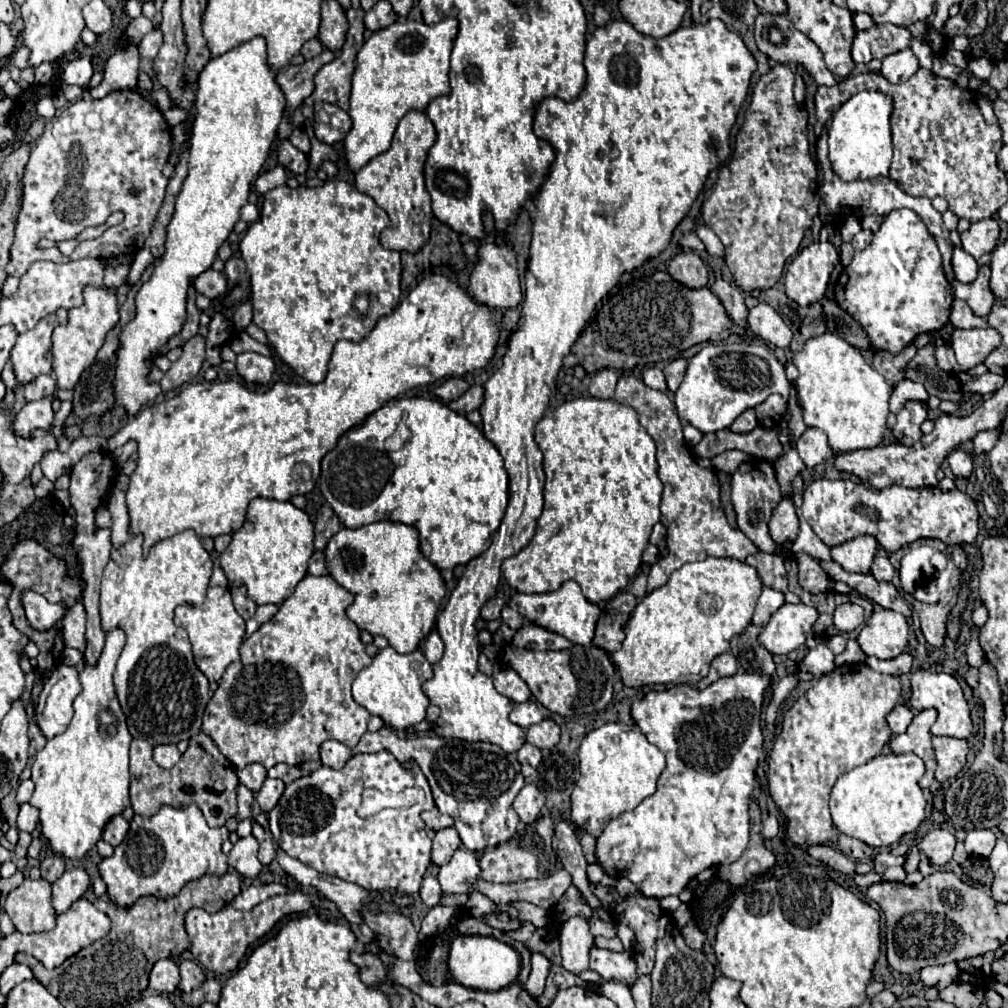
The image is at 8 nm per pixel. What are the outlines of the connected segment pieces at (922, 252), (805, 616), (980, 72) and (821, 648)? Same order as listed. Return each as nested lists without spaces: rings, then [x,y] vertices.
[[[893,210],[889,216],[885,216],[871,244],[865,250],[855,252],[853,262],[839,276],[835,296],[837,304],[845,312],[849,312],[869,334],[873,348],[887,350],[893,356],[899,354],[907,344],[911,344],[921,332],[941,330],[949,322],[953,302],[953,290],[943,274],[939,248],[913,210]]]
[[[801,602],[783,604],[771,616],[769,624],[763,626],[763,632],[759,634],[759,642],[771,654],[789,654],[805,644],[817,618],[819,612],[813,606]]]
[[[971,58],[969,62],[967,62],[967,70],[973,74],[973,76],[979,76],[979,78],[983,78],[983,80],[987,80],[989,78],[989,74],[991,74],[991,62],[987,60],[987,58]]]
[[[821,642],[819,646],[815,646],[815,648],[811,648],[807,652],[807,656],[803,658],[803,662],[799,664],[799,670],[811,672],[811,674],[815,674],[819,678],[823,674],[829,674],[835,668],[833,658],[835,658],[835,654]]]

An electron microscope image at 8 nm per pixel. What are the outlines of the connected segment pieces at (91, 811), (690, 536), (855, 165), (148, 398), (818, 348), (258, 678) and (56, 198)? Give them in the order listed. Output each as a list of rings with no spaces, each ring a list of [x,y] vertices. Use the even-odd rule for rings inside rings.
[[[121,628],[107,632],[97,666],[83,666],[79,672],[83,690],[73,702],[73,720],[63,734],[47,740],[31,764],[35,792],[29,804],[39,810],[41,836],[51,852],[69,860],[81,860],[101,840],[105,824],[129,806],[131,734],[113,686],[113,672],[123,646],[125,632]]]
[[[623,376],[617,382],[615,400],[627,404],[637,410],[643,428],[657,444],[657,462],[659,462],[659,478],[665,484],[663,500],[661,500],[661,524],[667,528],[667,556],[661,558],[657,564],[651,566],[647,576],[647,592],[663,586],[671,572],[681,568],[687,562],[697,562],[707,556],[731,556],[737,560],[745,560],[749,554],[759,552],[755,544],[737,528],[727,524],[725,512],[721,510],[719,500],[719,480],[713,470],[701,468],[689,448],[685,446],[683,430],[679,416],[675,412],[675,404],[669,400],[667,394],[659,390],[651,390],[635,376]]]
[[[859,92],[851,96],[835,114],[829,126],[829,162],[841,180],[865,180],[873,176],[889,178],[891,164],[891,98],[883,92]]]
[[[263,36],[247,40],[229,52],[211,58],[205,68],[199,72],[197,80],[197,118],[193,120],[193,136],[191,136],[191,150],[189,150],[189,174],[183,184],[181,194],[177,196],[175,214],[167,226],[167,242],[165,254],[161,262],[155,266],[153,276],[139,288],[135,304],[137,314],[135,318],[123,328],[119,342],[121,348],[117,352],[117,368],[115,368],[115,402],[125,408],[127,414],[137,414],[143,404],[153,402],[161,388],[157,384],[147,382],[147,374],[153,366],[153,352],[159,350],[167,340],[177,334],[185,322],[185,298],[187,288],[195,276],[209,270],[213,260],[217,258],[219,246],[231,234],[235,222],[239,220],[239,210],[247,204],[251,184],[257,178],[261,166],[269,156],[271,142],[275,140],[277,126],[283,116],[285,96],[275,82],[275,70],[267,62],[267,44]]]
[[[825,332],[819,338],[807,340],[805,348],[795,352],[793,364],[799,368],[795,386],[805,424],[821,428],[829,436],[829,446],[835,454],[881,444],[887,432],[891,386],[865,362],[857,348],[849,346],[843,338]]]
[[[307,574],[297,584],[293,596],[283,600],[279,612],[241,644],[243,672],[233,676],[223,674],[203,716],[203,732],[211,736],[221,754],[235,768],[241,770],[253,762],[263,764],[265,768],[271,768],[277,762],[287,766],[309,760],[317,762],[319,748],[325,740],[333,738],[347,748],[353,748],[365,734],[369,712],[353,700],[351,682],[345,682],[371,664],[365,644],[359,638],[359,628],[345,614],[345,608],[351,602],[353,594],[341,588],[331,576]]]
[[[117,90],[117,92],[111,92],[107,94],[105,98],[101,100],[93,100],[89,96],[85,98],[79,98],[79,100],[73,100],[71,106],[67,106],[53,122],[49,122],[45,126],[45,132],[37,138],[33,150],[31,150],[31,158],[29,158],[29,164],[25,168],[25,176],[23,176],[23,204],[21,204],[21,212],[19,212],[19,220],[17,220],[17,228],[15,228],[15,242],[13,242],[13,248],[11,248],[11,260],[7,264],[7,274],[9,276],[17,276],[21,278],[29,266],[33,262],[39,262],[39,260],[49,260],[49,262],[69,262],[69,260],[81,260],[81,258],[113,258],[113,256],[119,256],[119,254],[133,254],[133,252],[139,252],[143,248],[143,242],[145,238],[149,236],[151,232],[151,226],[155,222],[155,216],[157,216],[157,210],[165,198],[165,186],[167,186],[167,178],[161,174],[161,168],[167,164],[167,158],[169,158],[169,152],[171,152],[171,130],[169,130],[169,124],[165,120],[165,116],[159,112],[159,108],[147,100],[139,90]],[[111,212],[125,212],[125,220],[123,224],[119,226],[113,226],[113,230],[105,230],[99,238],[93,238],[93,240],[85,240],[81,242],[71,256],[63,256],[59,248],[39,248],[39,240],[41,238],[47,238],[47,240],[53,240],[53,242],[61,242],[61,240],[69,240],[69,238],[75,238],[77,234],[81,234],[85,228],[95,228],[95,226],[101,226],[107,216]]]

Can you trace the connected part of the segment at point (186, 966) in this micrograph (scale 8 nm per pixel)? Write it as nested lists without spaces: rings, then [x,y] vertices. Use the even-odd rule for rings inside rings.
[[[183,960],[181,962],[181,984],[179,984],[179,990],[181,992],[193,992],[195,988],[199,988],[205,980],[205,974],[203,970],[199,968],[197,962],[193,960]]]

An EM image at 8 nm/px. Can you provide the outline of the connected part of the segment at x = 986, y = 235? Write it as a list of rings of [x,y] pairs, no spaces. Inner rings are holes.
[[[985,218],[979,222],[973,222],[967,232],[961,234],[963,250],[969,252],[973,258],[979,258],[987,252],[991,252],[999,240],[999,224],[993,218]]]

